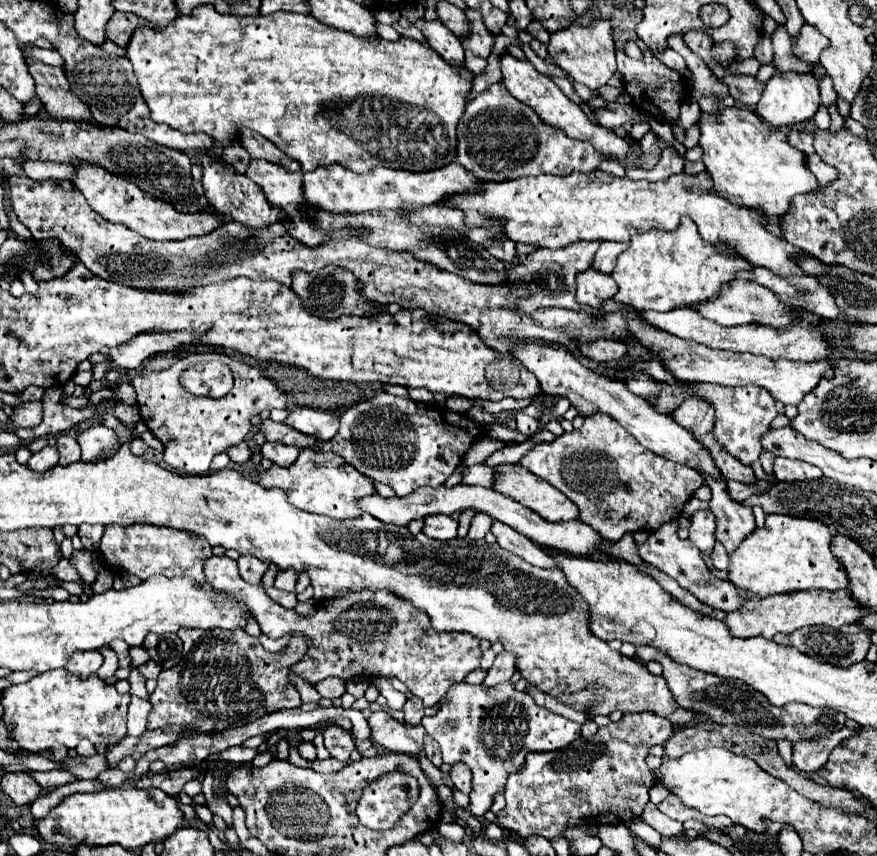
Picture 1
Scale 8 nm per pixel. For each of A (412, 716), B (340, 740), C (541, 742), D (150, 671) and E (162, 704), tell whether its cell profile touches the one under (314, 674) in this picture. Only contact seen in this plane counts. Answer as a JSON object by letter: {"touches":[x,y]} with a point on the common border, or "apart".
{"A":{"touches":[419,698]},"B":"apart","C":{"touches":[452,685]},"D":"apart","E":{"touches":[306,647]}}

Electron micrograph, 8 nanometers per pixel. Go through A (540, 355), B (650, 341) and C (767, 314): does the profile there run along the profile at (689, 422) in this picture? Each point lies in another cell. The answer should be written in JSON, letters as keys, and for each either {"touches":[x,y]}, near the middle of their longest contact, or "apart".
{"A":{"touches":[681,425]},"B":"apart","C":"apart"}

